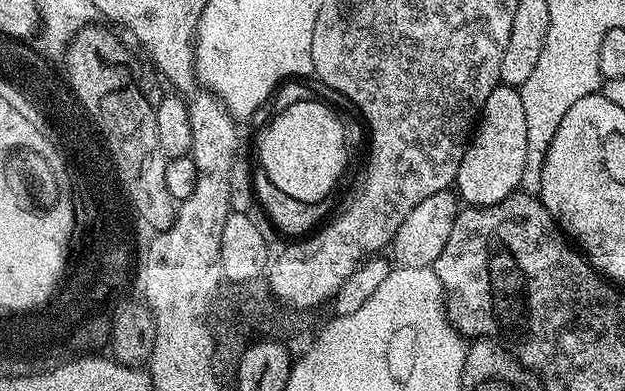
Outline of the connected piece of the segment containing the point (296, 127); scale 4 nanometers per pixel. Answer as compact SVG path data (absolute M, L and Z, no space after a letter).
M294 102L270 122L258 142L260 168L296 200L326 202L346 166L346 130L322 102Z

